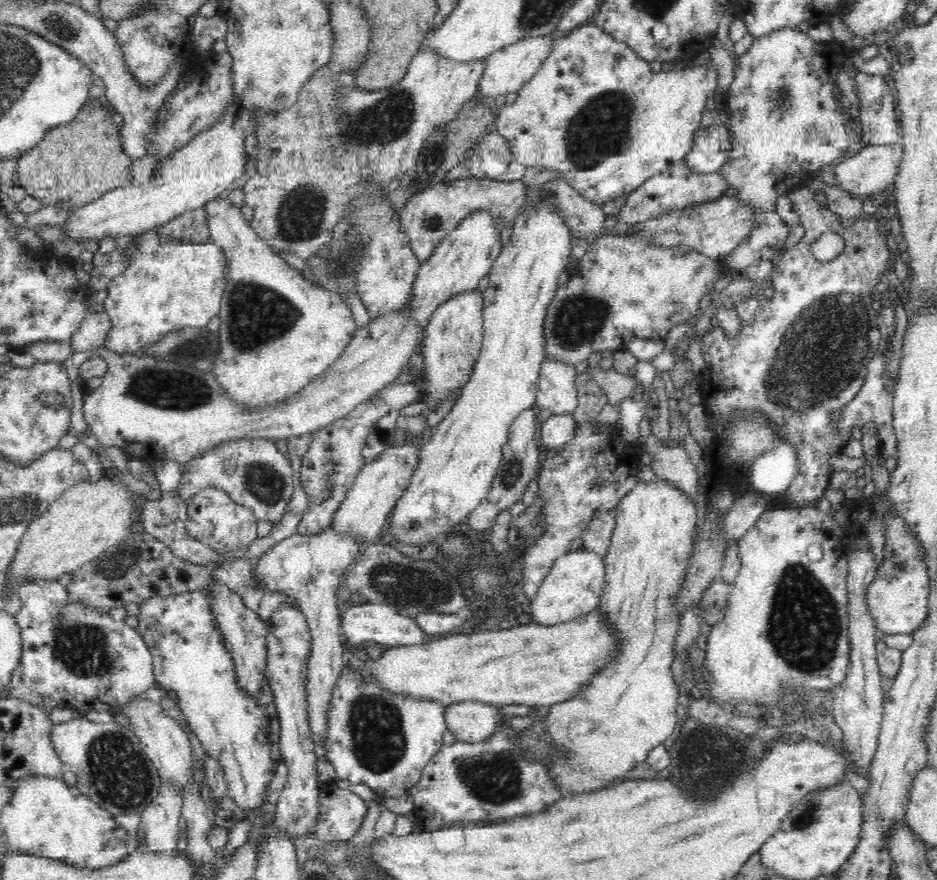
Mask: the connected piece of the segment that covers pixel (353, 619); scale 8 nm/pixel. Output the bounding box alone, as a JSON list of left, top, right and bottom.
[341,603,428,647]

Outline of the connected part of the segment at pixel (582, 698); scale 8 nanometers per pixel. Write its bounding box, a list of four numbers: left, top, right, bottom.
[546,477,696,796]

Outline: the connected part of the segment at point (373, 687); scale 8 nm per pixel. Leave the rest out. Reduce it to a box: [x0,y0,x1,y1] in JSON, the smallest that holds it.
[322,666,449,802]

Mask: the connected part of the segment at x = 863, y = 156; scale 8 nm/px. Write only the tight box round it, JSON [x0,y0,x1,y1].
[833,139,904,198]

